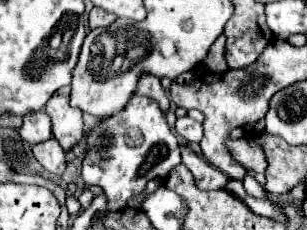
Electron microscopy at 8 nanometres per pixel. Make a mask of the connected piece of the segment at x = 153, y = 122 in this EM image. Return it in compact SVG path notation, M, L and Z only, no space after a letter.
M133 95L119 113L113 113L85 131L85 145L83 181L103 189L109 199L109 211L123 209L131 197L145 191L149 179L167 177L167 173L181 163L177 137L171 133L159 105L153 99L139 95Z

